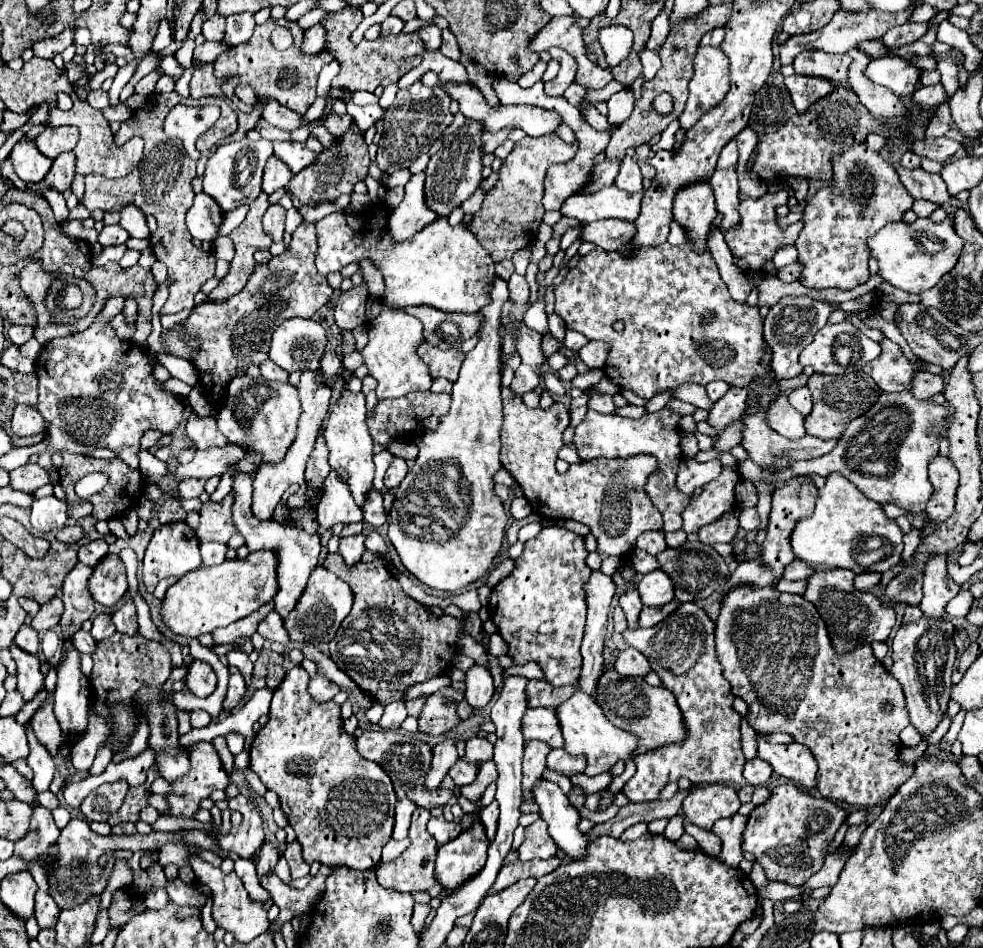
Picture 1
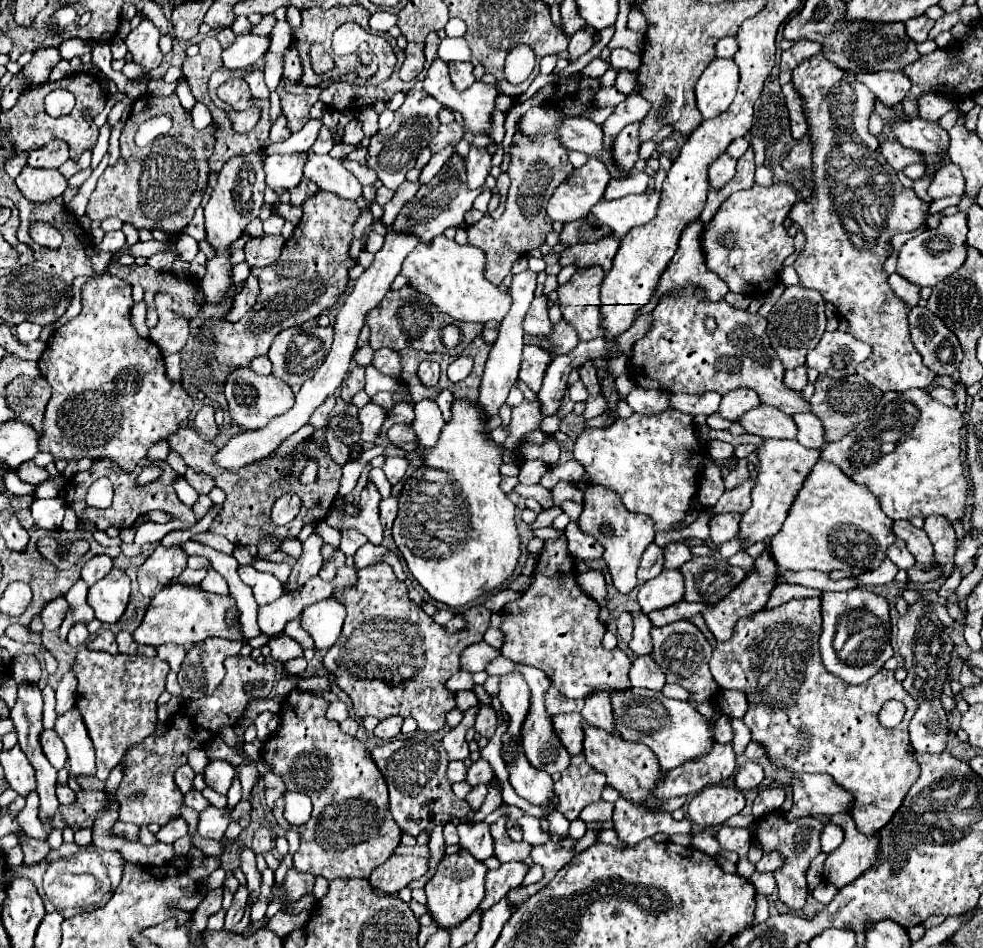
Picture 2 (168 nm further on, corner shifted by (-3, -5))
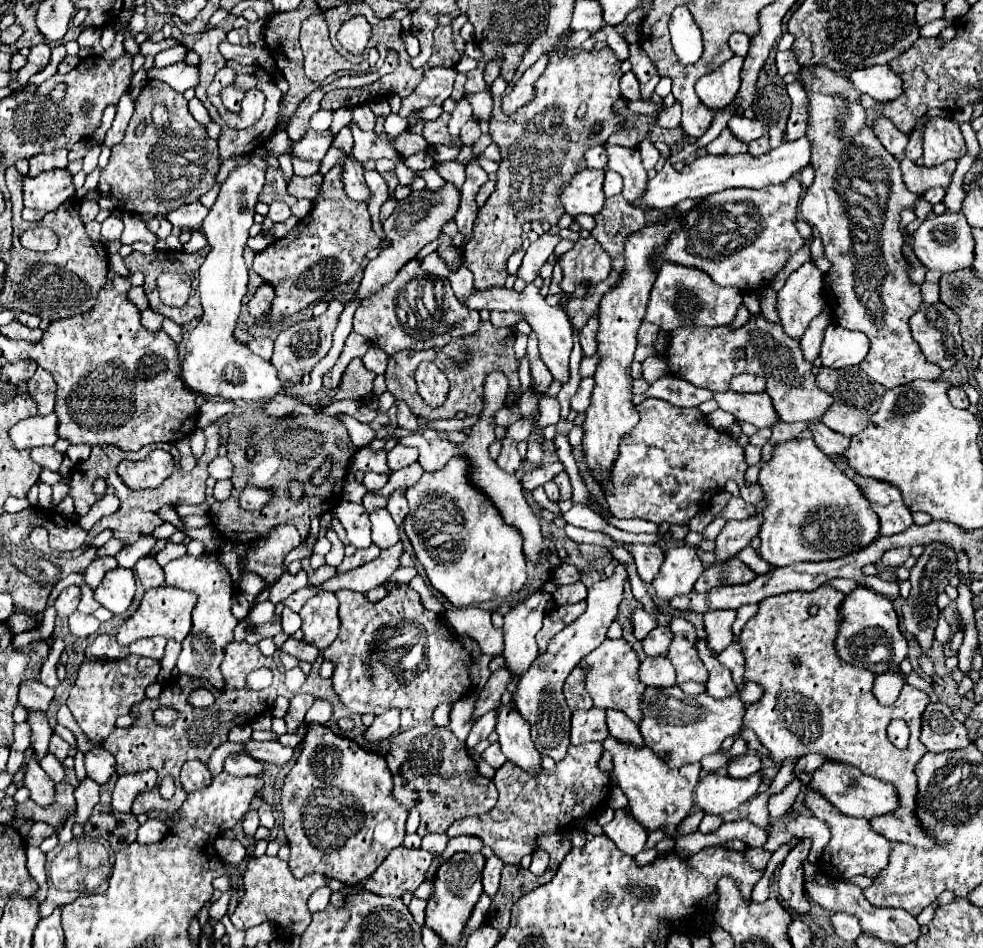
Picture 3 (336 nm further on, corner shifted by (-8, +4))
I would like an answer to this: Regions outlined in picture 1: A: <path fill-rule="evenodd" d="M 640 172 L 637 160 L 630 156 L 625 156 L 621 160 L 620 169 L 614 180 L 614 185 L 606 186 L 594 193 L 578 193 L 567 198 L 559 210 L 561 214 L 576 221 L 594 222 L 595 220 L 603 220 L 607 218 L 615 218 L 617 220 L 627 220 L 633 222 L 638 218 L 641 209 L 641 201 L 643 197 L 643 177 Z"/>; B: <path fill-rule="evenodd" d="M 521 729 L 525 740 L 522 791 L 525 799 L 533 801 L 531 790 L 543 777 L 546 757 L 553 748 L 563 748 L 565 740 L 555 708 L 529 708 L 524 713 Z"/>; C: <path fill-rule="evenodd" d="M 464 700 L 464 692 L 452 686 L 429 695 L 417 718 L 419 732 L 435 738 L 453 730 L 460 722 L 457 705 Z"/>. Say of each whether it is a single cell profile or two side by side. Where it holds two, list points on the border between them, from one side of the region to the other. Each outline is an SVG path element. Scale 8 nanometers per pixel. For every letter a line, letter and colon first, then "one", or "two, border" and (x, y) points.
A: two, border (612, 185), (628, 192), (641, 192)
B: two, border (525, 743), (531, 739), (541, 740), (545, 741), (552, 748)
C: one

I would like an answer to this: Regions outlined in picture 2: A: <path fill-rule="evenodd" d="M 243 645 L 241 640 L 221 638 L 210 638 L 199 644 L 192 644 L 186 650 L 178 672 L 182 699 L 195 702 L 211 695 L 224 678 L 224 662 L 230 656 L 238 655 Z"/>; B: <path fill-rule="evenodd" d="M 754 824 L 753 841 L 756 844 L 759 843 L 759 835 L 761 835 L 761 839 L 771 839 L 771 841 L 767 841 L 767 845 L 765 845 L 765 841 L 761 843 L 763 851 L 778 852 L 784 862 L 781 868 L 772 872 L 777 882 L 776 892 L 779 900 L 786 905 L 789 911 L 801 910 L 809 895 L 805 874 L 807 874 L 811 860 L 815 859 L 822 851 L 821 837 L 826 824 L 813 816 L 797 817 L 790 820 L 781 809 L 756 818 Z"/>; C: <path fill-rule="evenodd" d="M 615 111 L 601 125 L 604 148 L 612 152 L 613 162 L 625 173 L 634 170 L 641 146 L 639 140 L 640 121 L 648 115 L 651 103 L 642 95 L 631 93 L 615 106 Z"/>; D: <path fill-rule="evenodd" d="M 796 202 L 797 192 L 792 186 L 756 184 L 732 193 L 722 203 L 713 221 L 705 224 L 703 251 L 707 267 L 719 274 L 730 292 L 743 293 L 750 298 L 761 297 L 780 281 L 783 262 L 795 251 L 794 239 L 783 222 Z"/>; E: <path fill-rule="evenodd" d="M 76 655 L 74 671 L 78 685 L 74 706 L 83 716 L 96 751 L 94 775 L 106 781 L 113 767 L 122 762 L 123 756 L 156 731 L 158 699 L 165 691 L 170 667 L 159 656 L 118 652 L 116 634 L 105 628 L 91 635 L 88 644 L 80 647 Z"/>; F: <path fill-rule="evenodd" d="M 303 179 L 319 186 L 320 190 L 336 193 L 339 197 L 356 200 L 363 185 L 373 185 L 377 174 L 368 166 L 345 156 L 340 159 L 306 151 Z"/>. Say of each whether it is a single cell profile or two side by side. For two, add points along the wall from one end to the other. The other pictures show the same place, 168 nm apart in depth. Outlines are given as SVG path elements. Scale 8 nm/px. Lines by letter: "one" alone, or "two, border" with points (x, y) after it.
A: one
B: one
C: two, border (639, 122), (630, 123), (617, 136), (611, 150)
D: one
E: two, border (85, 645), (95, 650), (117, 652)
F: two, border (341, 160), (341, 164), (356, 178), (361, 186)

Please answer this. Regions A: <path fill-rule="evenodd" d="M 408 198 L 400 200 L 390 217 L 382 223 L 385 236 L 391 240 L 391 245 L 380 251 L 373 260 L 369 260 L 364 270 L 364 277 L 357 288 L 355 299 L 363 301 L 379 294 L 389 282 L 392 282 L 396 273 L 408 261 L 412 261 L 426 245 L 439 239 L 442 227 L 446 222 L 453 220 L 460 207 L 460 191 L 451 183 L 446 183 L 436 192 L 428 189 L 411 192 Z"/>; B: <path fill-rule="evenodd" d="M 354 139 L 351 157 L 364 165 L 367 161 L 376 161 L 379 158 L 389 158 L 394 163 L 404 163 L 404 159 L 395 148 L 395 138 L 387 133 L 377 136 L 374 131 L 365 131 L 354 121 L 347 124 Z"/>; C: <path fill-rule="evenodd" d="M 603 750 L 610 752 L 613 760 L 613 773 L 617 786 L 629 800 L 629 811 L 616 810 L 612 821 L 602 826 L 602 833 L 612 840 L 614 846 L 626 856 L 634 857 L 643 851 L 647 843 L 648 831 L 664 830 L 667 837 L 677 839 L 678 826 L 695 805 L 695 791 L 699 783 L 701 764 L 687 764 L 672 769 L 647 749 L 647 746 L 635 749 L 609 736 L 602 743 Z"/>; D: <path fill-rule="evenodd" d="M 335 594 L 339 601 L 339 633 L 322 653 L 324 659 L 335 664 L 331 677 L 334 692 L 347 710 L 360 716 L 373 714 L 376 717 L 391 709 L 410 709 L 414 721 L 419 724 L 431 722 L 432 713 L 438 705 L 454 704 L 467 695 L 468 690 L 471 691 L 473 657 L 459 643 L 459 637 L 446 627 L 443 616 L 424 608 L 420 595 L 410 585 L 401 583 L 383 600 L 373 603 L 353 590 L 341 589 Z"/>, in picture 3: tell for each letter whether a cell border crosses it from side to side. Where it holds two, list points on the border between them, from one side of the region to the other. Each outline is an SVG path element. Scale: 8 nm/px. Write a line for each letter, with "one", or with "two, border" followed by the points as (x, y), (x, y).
A: one
B: one
C: two, border (628, 812), (637, 821), (647, 831)
D: one

